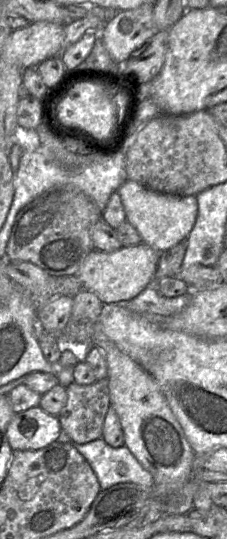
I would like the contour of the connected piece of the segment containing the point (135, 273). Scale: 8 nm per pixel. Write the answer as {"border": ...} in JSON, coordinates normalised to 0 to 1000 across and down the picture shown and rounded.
{"border":[[[639,451],[480,469],[414,464],[374,479],[335,510],[370,536],[423,545],[458,566],[551,564],[678,529],[705,471]]]}

